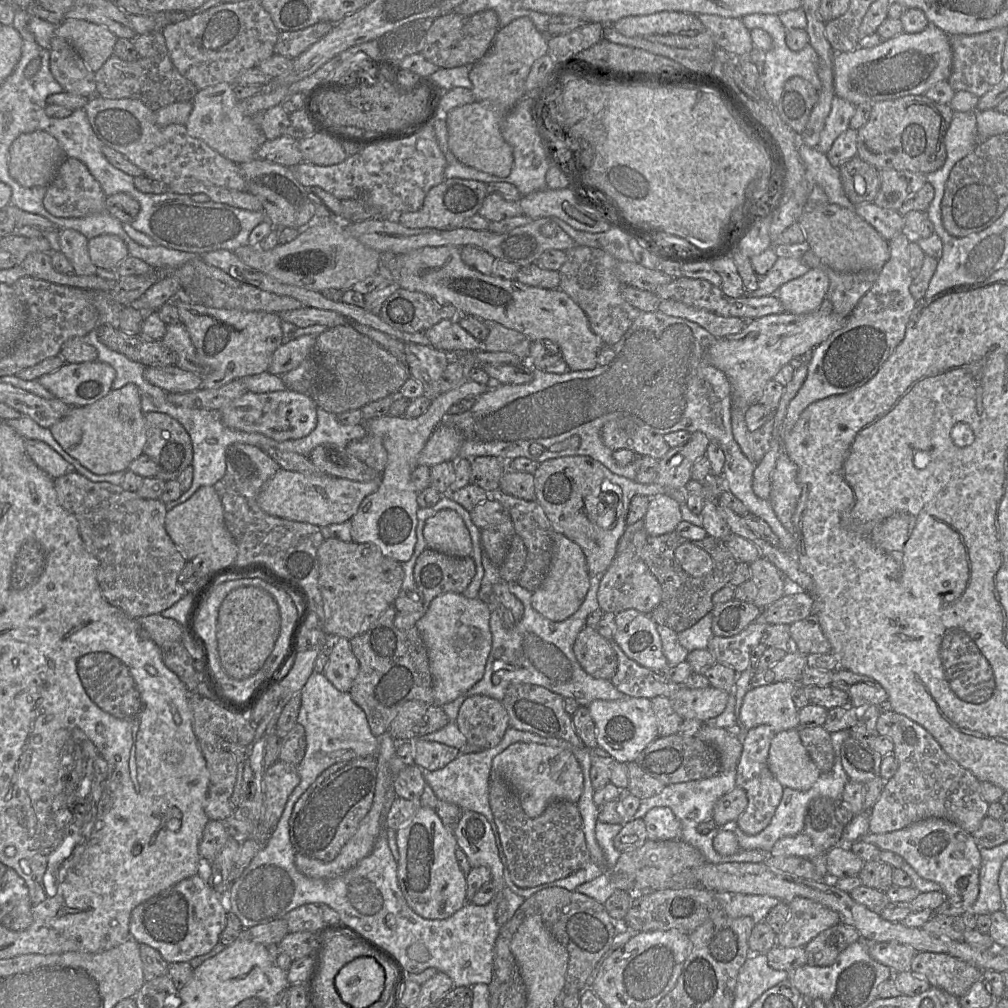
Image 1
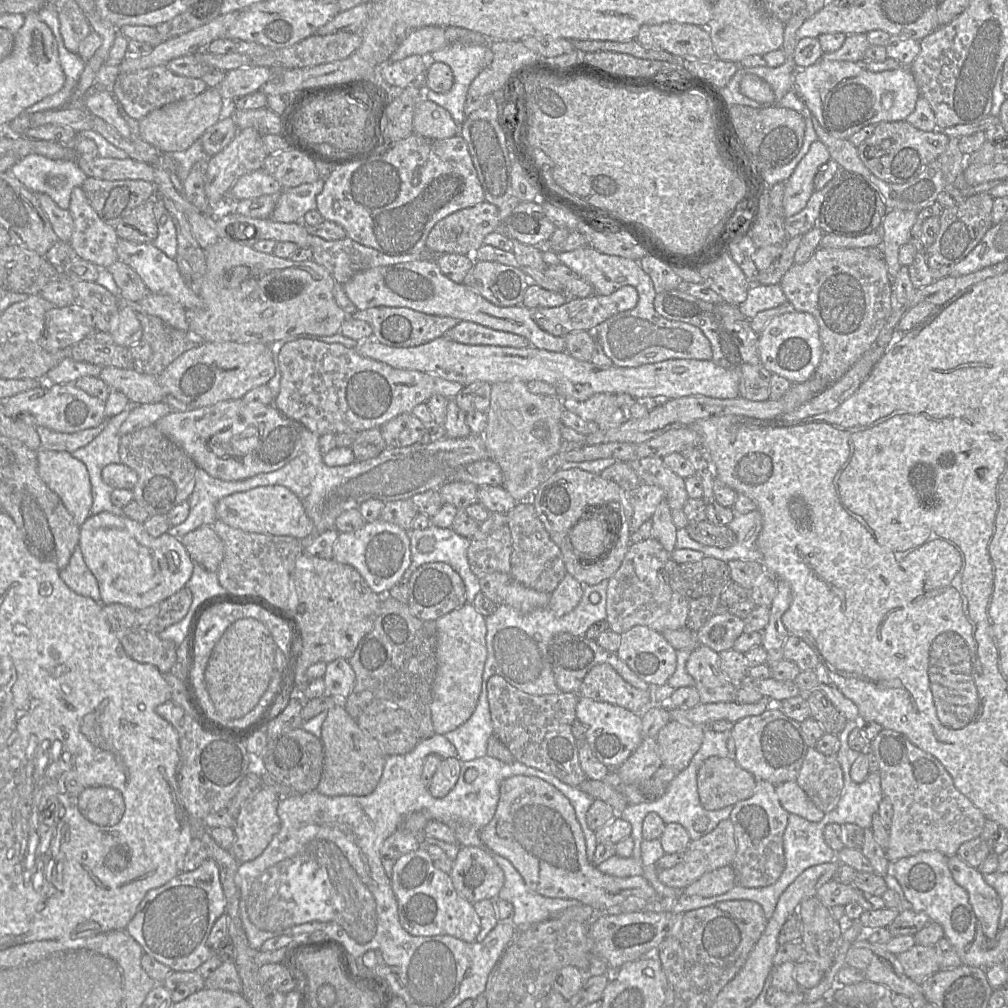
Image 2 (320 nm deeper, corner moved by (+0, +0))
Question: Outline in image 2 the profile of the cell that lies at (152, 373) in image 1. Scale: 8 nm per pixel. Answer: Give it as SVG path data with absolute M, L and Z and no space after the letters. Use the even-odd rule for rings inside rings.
M103 367L99 377L110 390L123 393L133 404L164 401L168 395L160 385L158 376L143 373L140 369Z

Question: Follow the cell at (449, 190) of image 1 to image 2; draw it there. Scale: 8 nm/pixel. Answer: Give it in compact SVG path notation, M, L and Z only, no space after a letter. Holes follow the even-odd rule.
M484 200L482 203L458 210L438 221L431 229L425 246L435 255L455 253L472 256L482 246L484 238L497 230L501 230L499 209Z

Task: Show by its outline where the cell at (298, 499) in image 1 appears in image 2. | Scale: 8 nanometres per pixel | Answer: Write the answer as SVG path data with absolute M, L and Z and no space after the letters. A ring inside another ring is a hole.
M281 485L260 486L222 498L216 505L216 518L245 532L293 536L299 540L314 531L313 522L307 516L300 499Z

